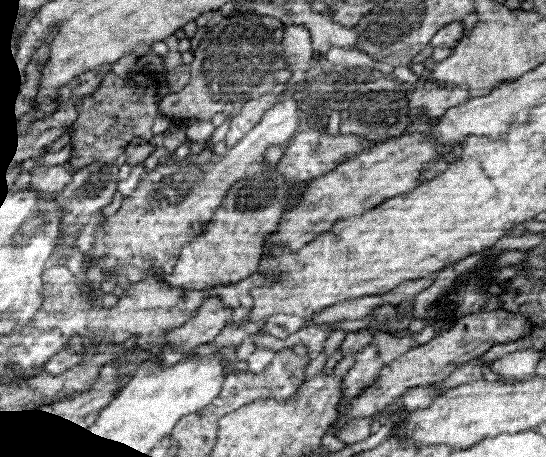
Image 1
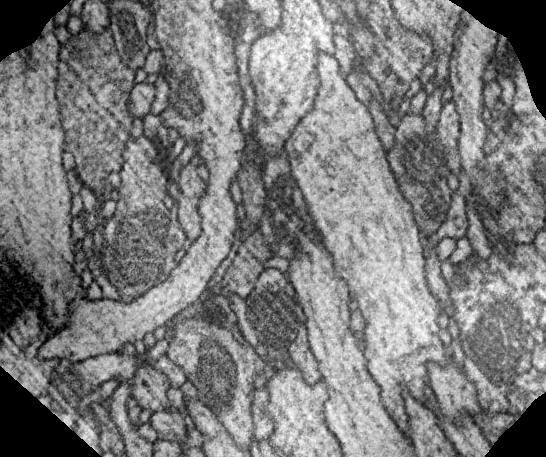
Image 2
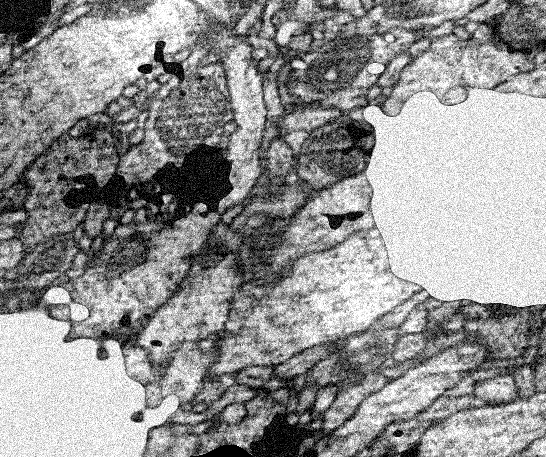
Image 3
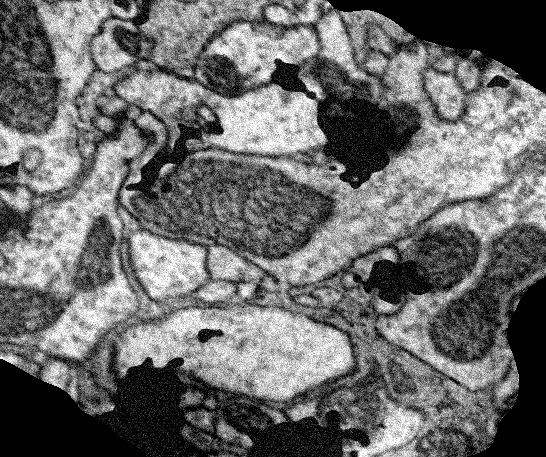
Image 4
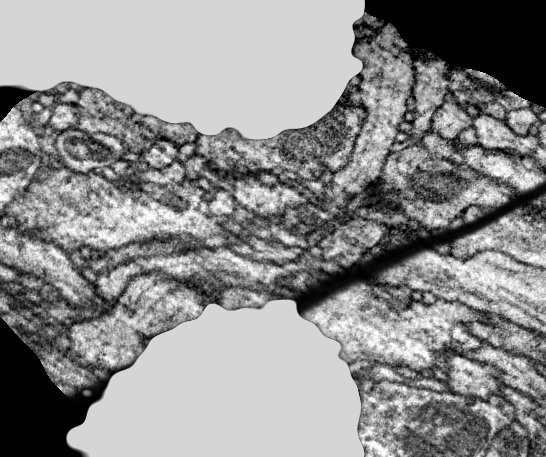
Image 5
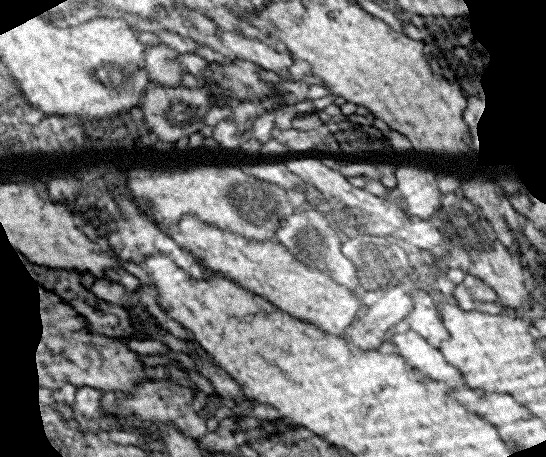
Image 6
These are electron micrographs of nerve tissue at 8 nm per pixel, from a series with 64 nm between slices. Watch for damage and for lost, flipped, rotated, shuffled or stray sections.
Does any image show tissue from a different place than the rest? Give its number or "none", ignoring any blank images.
4

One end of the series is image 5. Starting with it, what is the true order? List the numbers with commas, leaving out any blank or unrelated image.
5, 2, 3, 1, 6

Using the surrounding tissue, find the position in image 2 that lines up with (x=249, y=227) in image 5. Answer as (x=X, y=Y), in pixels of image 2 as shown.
(x=223, y=168)

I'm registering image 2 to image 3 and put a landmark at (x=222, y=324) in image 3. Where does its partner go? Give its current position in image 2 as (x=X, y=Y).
(x=304, y=113)

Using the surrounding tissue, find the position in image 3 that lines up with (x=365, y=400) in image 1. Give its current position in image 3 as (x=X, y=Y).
(x=349, y=440)

